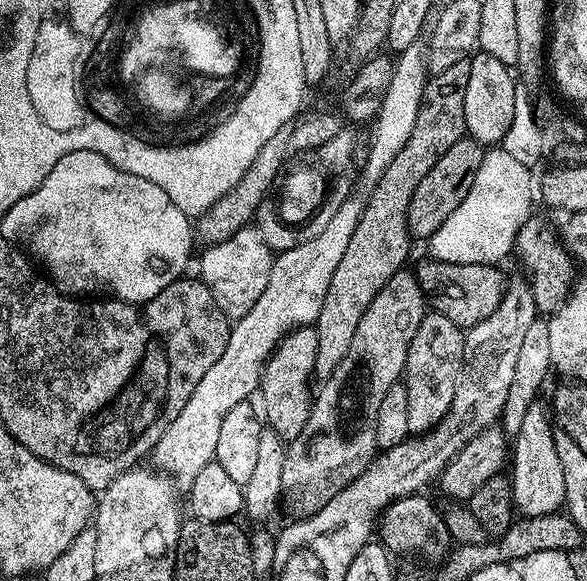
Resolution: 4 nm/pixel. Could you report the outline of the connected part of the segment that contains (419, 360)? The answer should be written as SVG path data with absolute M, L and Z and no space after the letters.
M440 312L426 313L417 326L417 334L409 342L407 361L403 367L401 386L408 394L408 430L411 434L432 431L453 402L459 376L463 372L464 329L459 328Z

